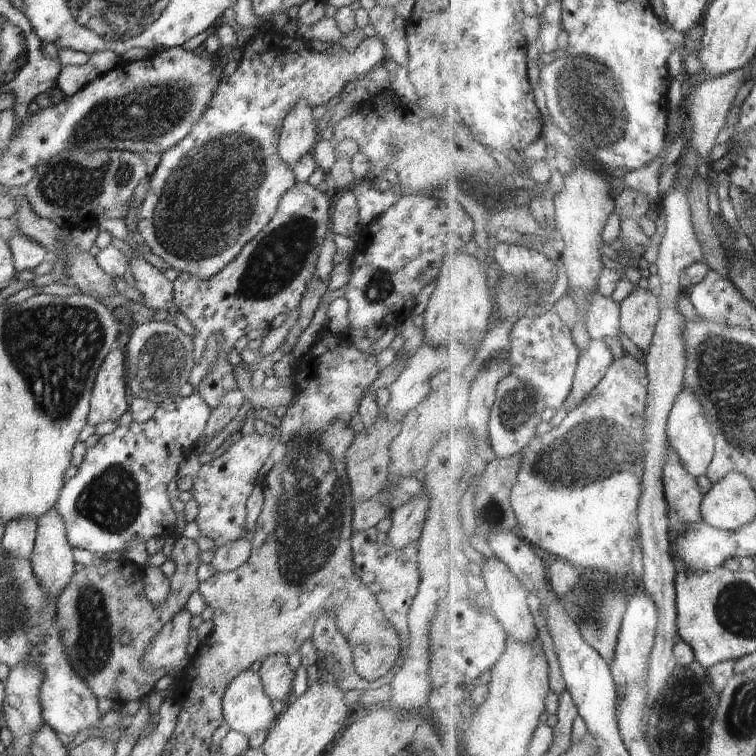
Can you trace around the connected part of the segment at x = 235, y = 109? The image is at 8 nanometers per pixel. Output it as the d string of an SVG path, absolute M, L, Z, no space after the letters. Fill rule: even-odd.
M270 28L268 31L255 30L249 34L251 35L249 36L250 40L242 47L244 50L236 72L232 76L221 76L217 90L207 105L206 111L192 126L189 134L162 154L160 164L158 164L156 171L150 177L146 197L139 206L137 213L137 230L139 231L137 236L140 238L140 241L145 241L154 255L168 264L170 268L180 270L181 273L192 277L199 277L200 279L210 279L218 272L221 272L236 256L239 256L242 248L276 215L281 197L297 184L292 169L284 165L277 154L279 133L281 132L283 121L288 117L292 108L301 101L307 103L307 106L311 107L312 110L318 106L328 105L330 100L337 94L341 94L349 83L358 79L360 74L369 74L373 68L376 68L386 59L385 45L377 36L364 38L352 52L348 52L348 50L344 50L340 46L334 46L325 52L316 52L316 50L310 47L308 40L304 40L296 35L293 37L286 34L282 35L276 28Z

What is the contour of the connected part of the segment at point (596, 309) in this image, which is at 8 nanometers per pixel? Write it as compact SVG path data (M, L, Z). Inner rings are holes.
M599 292L591 295L588 314L589 330L594 339L621 338L621 304Z

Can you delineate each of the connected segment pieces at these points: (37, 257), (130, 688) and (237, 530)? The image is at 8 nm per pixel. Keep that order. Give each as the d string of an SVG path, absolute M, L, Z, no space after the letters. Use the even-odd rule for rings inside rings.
M18 230L11 236L9 246L13 255L13 266L17 272L33 271L49 256L39 243L19 234Z
M176 536L176 543L171 558L176 564L176 572L170 578L171 592L162 605L154 605L145 596L143 584L144 568L131 561L120 560L105 561L97 566L76 564L76 571L72 576L70 585L60 594L55 604L55 626L59 629L59 636L67 662L71 670L87 685L87 688L96 698L107 698L111 701L128 702L128 700L143 700L152 691L156 690L157 681L167 674L164 668L156 671L146 671L143 668L144 654L149 650L154 638L162 628L174 619L180 610L186 609L186 604L193 592L199 591L197 571L201 565L198 554L200 552L196 541ZM124 632L130 632L134 643L124 644L120 637Z
M268 424L263 428L263 434L256 430L250 436L242 436L223 456L201 466L190 490L199 507L194 523L198 526L201 536L211 538L218 547L245 539L247 499L254 490L258 472L278 443L281 443L280 430Z

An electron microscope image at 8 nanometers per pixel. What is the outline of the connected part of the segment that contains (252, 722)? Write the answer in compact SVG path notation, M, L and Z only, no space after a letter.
M250 669L242 672L230 682L222 698L222 709L226 724L232 731L246 736L246 739L250 739L260 732L268 733L277 718L272 708L271 699L264 693L257 672Z

